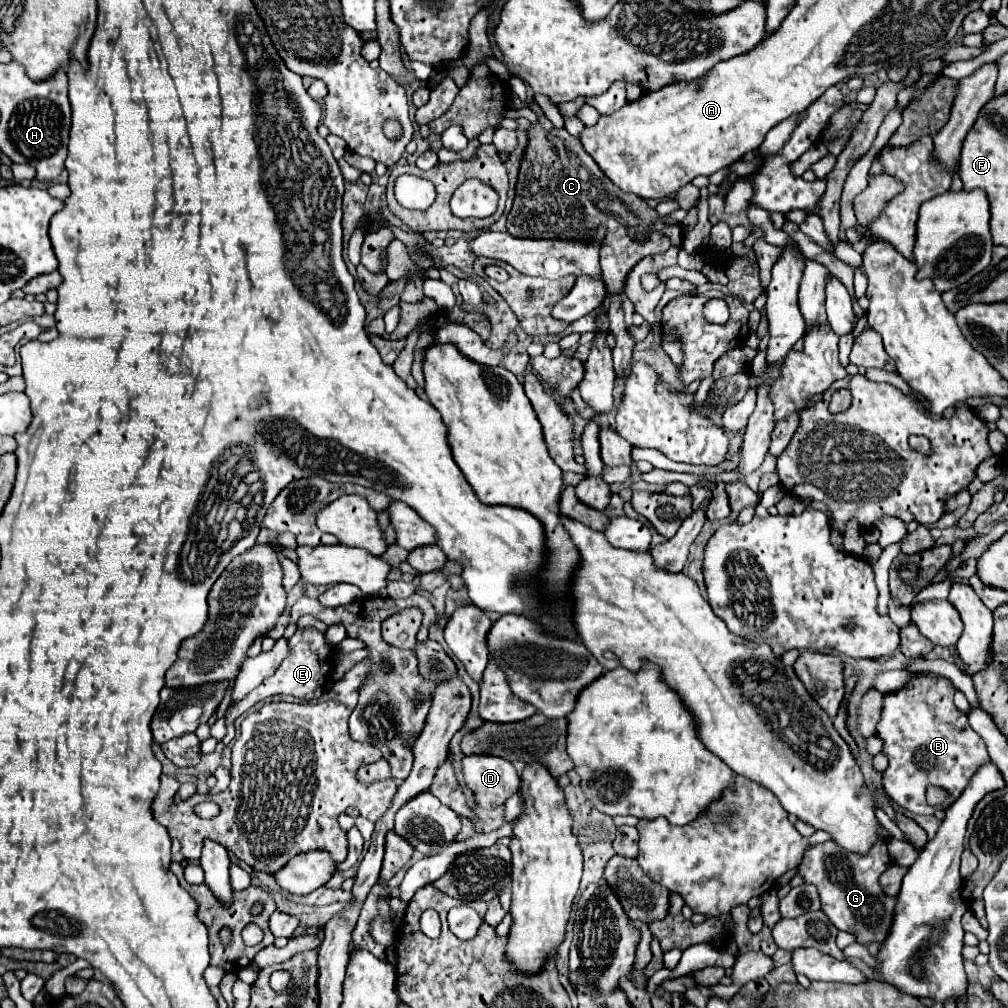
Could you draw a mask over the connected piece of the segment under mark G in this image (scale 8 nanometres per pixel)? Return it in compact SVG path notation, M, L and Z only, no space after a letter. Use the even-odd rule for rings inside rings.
M827 841L821 845L813 845L805 851L805 857L799 865L799 875L805 879L805 883L811 883L817 887L821 897L821 909L829 917L829 921L839 929L855 935L857 943L869 945L869 943L883 943L891 931L893 925L893 913L897 905L897 897L885 895L885 891L879 885L881 873L891 865L891 857L887 853L887 843L877 841L871 847L871 867L863 871L859 867L861 855L855 851L841 849L835 841Z

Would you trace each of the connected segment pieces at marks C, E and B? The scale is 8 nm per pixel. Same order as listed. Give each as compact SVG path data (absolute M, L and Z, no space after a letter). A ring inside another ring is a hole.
M531 101L529 107L539 119L529 127L529 143L519 167L515 201L507 215L507 233L523 239L569 239L589 243L595 239L599 227L607 229L601 241L601 269L605 289L613 297L609 321L611 333L617 337L617 347L613 349L615 373L623 377L631 365L635 339L629 335L621 299L617 295L623 293L629 269L633 269L633 265L651 253L661 253L671 247L671 241L657 229L655 223L679 223L673 217L661 217L645 203L645 199L625 193L613 185L613 181L609 181L609 177L605 177L597 163L585 153L577 137L565 133L565 129L557 129L535 101Z
M309 627L309 629L297 629L297 633L289 639L291 645L291 655L279 665L279 669L267 677L259 687L255 687L251 693L247 693L241 701L237 701L233 707L229 707L229 711L225 713L227 719L227 735L223 737L223 743L229 745L235 738L234 722L241 713L245 713L247 709L251 709L255 703L263 701L265 697L271 695L291 695L297 699L305 699L305 701L315 701L323 695L325 685L327 685L327 675L331 673L331 651L333 645L327 643L325 633Z
M915 673L905 687L887 693L883 699L875 735L883 741L883 753L889 759L889 767L881 775L881 785L899 807L911 813L933 815L937 809L947 809L963 793L975 769L989 761L983 739L971 729L967 715L953 705L955 691L955 685L947 677ZM929 785L947 791L947 799L937 807L931 807L925 801Z

